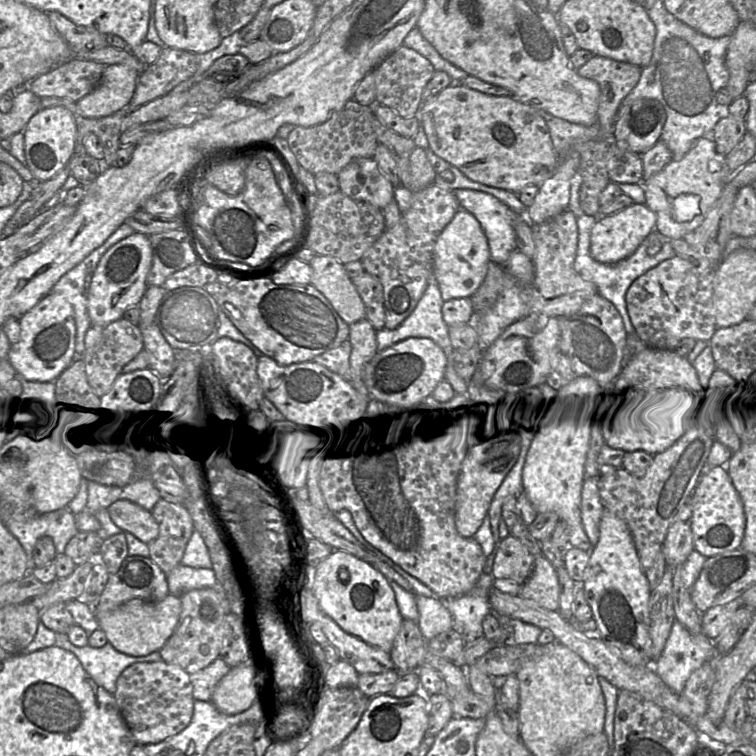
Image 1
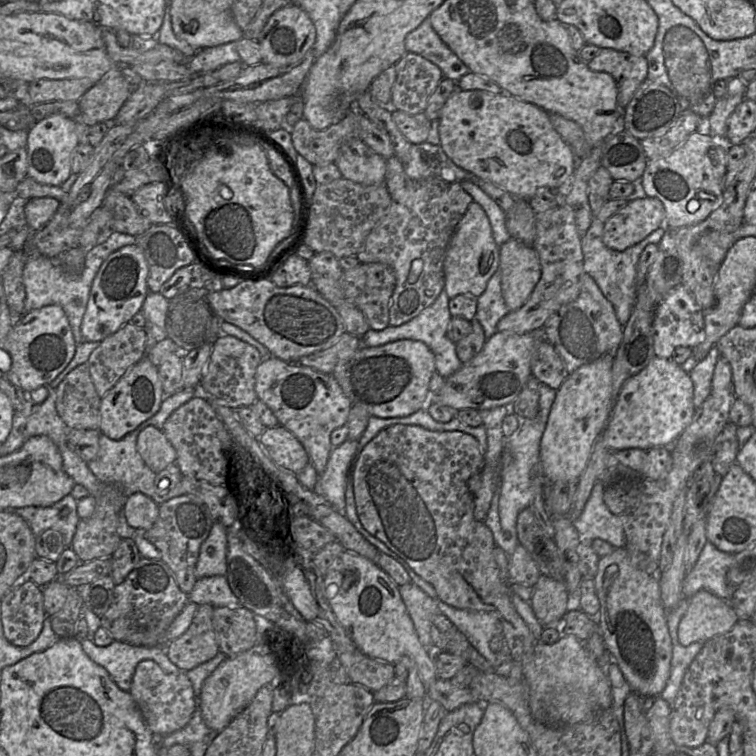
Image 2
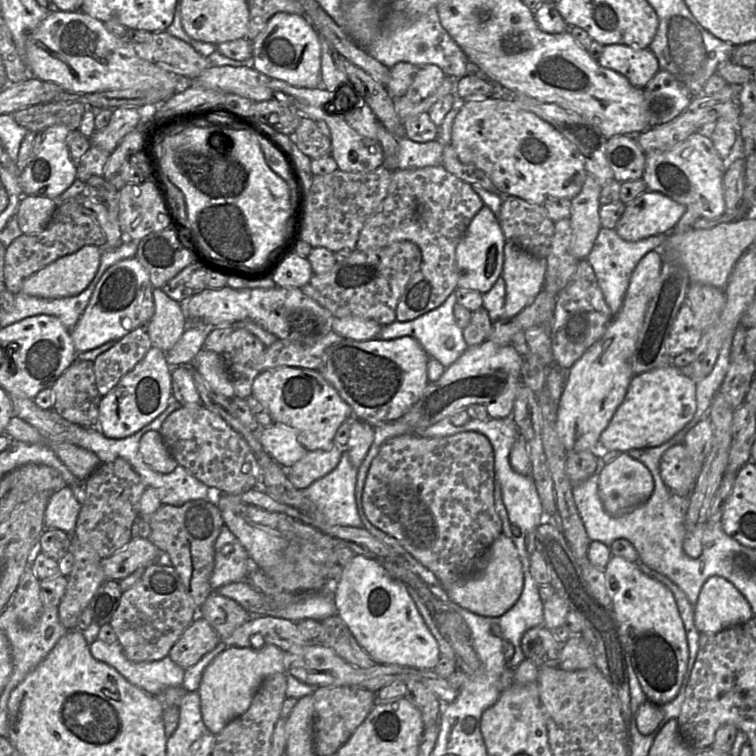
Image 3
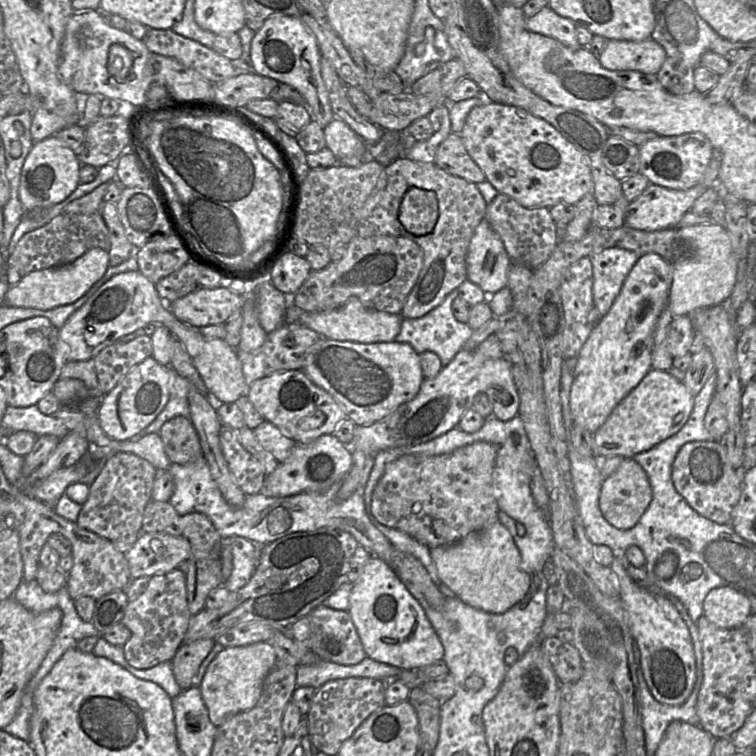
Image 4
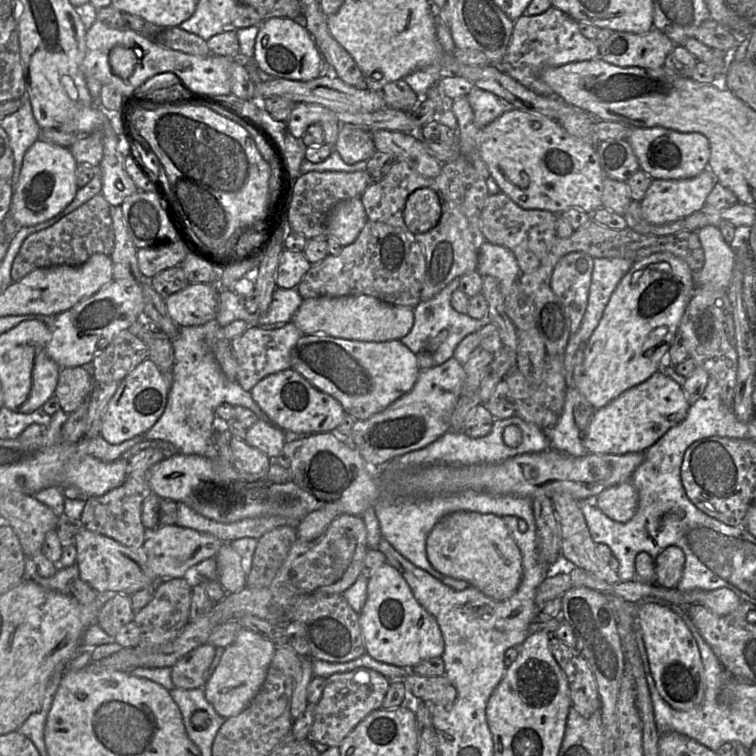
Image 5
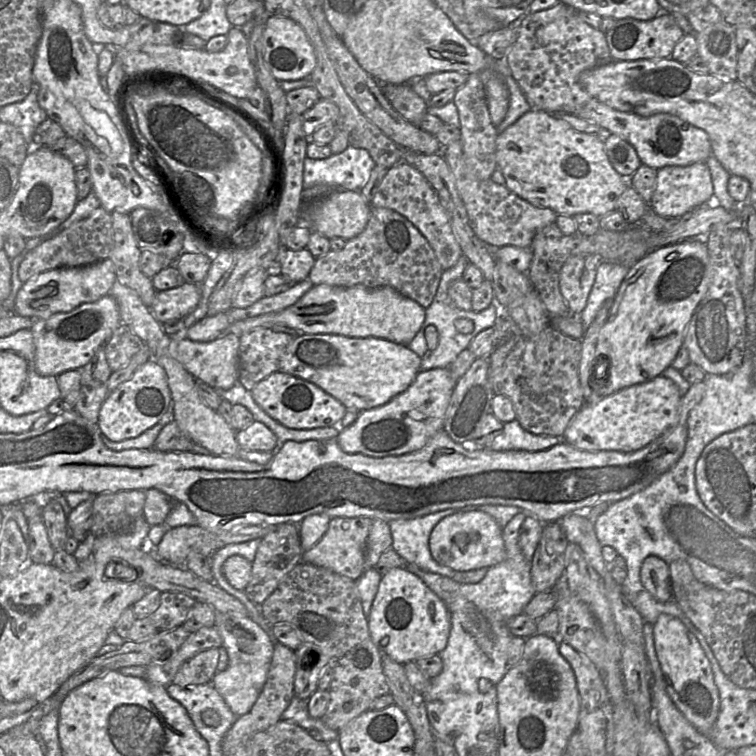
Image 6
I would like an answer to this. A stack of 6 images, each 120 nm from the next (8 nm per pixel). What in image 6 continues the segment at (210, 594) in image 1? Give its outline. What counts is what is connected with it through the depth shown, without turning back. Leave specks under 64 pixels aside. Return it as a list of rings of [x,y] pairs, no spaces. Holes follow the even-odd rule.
[[[218,648],[200,652],[182,664],[172,684],[180,687],[208,684],[217,673],[218,660]]]

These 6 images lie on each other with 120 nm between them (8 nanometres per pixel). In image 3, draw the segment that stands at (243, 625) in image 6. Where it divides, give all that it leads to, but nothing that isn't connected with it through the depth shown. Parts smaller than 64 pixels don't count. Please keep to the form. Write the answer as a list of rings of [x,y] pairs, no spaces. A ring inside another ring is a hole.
[[[265,644],[257,649],[229,646],[216,656],[204,670],[198,689],[207,729],[216,736],[231,720],[246,712],[262,681],[275,673],[286,673],[284,652],[275,645]]]

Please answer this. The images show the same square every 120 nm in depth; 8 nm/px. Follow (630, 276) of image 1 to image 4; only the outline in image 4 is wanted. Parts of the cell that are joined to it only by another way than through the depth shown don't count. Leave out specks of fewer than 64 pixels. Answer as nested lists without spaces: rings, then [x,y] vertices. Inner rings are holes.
[[[617,247],[588,256],[593,270],[593,301],[600,320],[612,307],[628,274],[640,257],[633,251]]]

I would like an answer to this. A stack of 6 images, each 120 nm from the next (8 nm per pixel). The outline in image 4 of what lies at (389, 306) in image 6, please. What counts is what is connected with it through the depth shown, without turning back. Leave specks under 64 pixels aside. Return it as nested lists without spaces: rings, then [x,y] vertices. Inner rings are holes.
[[[350,297],[341,307],[326,312],[303,312],[298,323],[314,330],[323,338],[359,343],[393,342],[401,329],[400,314],[366,308],[357,297]]]

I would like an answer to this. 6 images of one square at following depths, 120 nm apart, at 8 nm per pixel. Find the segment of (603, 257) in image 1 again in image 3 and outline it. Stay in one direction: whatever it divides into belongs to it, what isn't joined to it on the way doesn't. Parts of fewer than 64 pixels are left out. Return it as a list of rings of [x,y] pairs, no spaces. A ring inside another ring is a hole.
[[[647,190],[625,205],[615,231],[629,242],[668,234],[687,211],[687,207],[655,191]]]

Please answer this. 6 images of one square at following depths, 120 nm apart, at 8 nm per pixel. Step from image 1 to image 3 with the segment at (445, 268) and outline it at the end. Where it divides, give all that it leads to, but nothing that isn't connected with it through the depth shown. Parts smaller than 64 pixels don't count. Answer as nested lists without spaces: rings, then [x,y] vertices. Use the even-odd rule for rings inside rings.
[[[483,206],[471,220],[465,234],[456,247],[457,288],[488,292],[501,276],[506,240],[495,215]]]

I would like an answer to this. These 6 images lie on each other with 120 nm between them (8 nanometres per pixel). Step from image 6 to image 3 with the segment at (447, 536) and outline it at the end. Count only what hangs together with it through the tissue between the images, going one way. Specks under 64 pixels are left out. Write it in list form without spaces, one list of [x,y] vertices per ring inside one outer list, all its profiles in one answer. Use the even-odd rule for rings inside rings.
[[[501,533],[478,562],[474,573],[462,582],[448,585],[450,599],[462,608],[486,617],[498,617],[519,599],[524,586],[524,573],[517,548],[511,538]]]

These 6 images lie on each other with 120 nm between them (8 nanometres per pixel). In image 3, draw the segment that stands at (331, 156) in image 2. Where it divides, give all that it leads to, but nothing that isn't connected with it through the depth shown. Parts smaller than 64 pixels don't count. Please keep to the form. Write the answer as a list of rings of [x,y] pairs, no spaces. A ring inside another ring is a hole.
[[[301,118],[296,131],[289,136],[310,159],[320,159],[331,154],[330,137],[325,136],[311,118]]]

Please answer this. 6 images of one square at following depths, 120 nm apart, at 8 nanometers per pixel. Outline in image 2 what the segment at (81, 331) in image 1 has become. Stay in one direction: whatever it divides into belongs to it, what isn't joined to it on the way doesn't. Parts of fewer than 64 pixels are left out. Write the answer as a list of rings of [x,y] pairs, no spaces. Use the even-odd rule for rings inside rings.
[[[113,232],[106,242],[86,251],[83,272],[79,275],[71,275],[64,271],[64,267],[59,262],[59,259],[50,259],[41,254],[36,247],[31,244],[29,238],[22,248],[26,256],[23,271],[23,283],[25,288],[24,312],[28,313],[48,305],[61,306],[68,318],[74,341],[76,344],[80,344],[83,342],[81,324],[86,311],[91,286],[97,272],[110,254],[124,246],[132,244],[136,244],[135,236]]]

